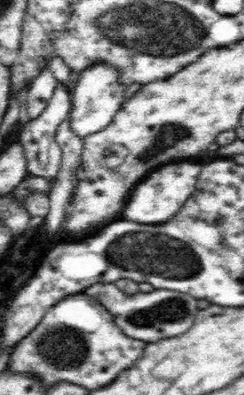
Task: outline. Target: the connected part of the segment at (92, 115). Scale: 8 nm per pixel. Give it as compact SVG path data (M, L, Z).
M108 62L89 64L79 74L75 90L72 93L72 110L71 116L69 116L69 127L75 134L83 138L88 133L99 132L100 129L111 124L126 100L123 94L127 91L127 84L122 80L123 78L122 70Z

